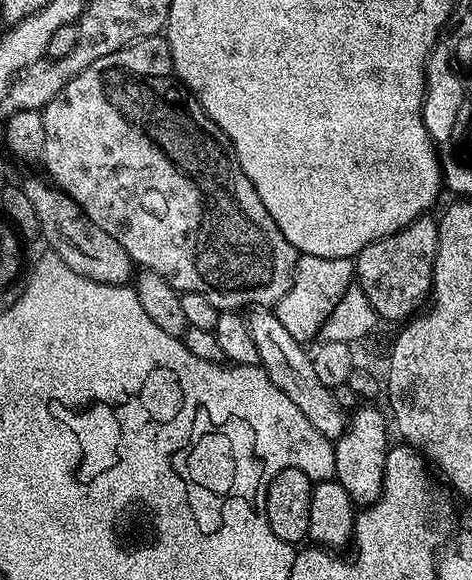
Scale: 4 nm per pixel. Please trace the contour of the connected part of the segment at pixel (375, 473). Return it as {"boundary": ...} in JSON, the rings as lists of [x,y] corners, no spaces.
{"boundary":[[[368,403],[355,410],[349,416],[348,428],[344,430],[344,434],[334,441],[334,480],[346,487],[346,495],[350,495],[352,502],[360,507],[372,505],[382,495],[386,455],[390,448],[389,418],[383,408],[375,409],[372,405],[375,404]]]}

